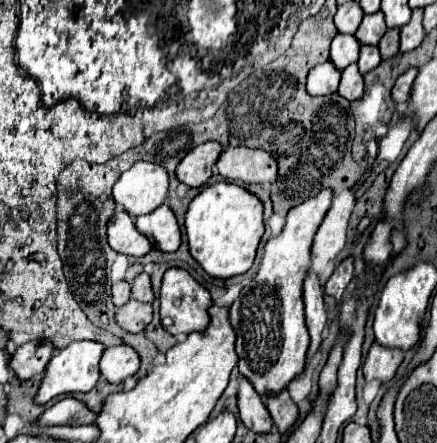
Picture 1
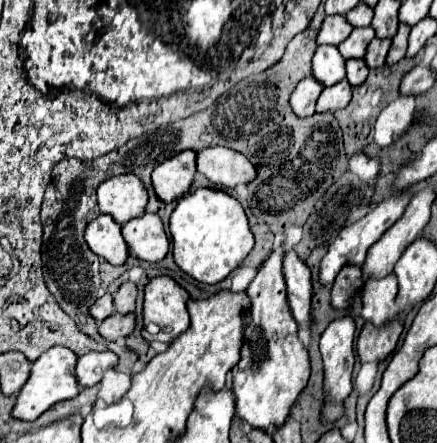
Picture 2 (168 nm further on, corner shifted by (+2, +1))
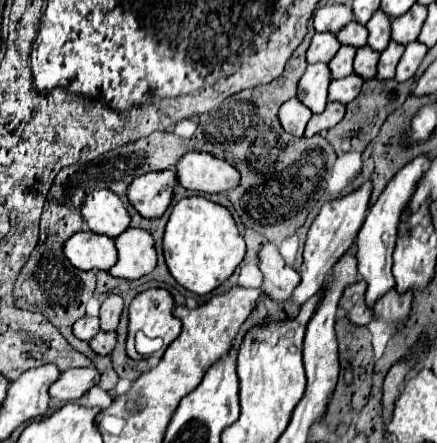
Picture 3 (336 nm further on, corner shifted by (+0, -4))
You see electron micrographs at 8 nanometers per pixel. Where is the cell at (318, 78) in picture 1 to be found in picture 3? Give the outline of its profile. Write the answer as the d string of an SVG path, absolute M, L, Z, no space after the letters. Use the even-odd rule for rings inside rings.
M297 97L289 99L279 109L279 123L281 123L283 131L287 131L295 137L303 137L303 131L305 131L305 125L309 119L311 119L311 113L307 113L307 109L303 109L303 105L299 105Z

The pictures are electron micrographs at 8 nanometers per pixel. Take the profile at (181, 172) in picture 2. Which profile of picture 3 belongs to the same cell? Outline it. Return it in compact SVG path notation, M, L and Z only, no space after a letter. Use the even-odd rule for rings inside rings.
M163 171L163 173L145 173L143 177L135 177L133 183L127 187L127 199L137 209L137 213L145 219L161 217L171 203L175 189L175 171Z

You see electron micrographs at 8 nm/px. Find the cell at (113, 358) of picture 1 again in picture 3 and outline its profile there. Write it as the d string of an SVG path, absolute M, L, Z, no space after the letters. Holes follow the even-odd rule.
M95 367L67 369L59 375L59 381L55 381L49 387L49 397L59 401L77 401L93 385L97 385L97 381L99 381L99 373Z

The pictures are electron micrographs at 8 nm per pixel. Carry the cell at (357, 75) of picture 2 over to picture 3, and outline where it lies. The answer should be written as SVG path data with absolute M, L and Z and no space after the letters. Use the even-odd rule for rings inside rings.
M349 75L349 77L339 79L339 81L331 81L329 91L327 91L327 101L329 103L339 101L339 103L347 105L359 95L361 85L363 85L363 81L359 81L359 77L355 77L355 75Z

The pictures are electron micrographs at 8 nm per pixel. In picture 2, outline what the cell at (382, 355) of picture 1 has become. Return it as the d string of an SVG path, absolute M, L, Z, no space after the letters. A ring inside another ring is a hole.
M403 318L395 320L385 328L373 328L373 324L365 324L357 338L357 356L361 362L383 362L399 342L403 332Z

